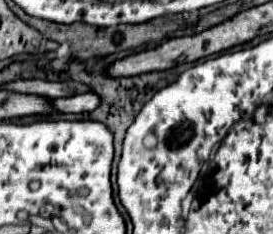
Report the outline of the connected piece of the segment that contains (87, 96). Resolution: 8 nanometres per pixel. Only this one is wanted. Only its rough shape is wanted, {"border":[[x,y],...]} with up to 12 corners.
{"border":[[97,93],[57,99],[61,113],[83,113],[97,109]]}

